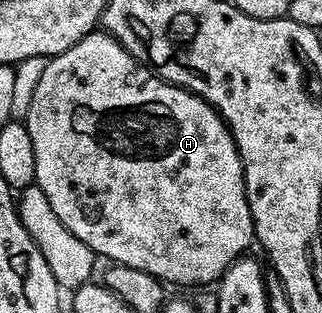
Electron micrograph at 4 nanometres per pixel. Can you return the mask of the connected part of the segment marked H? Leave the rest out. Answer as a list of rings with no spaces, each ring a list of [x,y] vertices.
[[[94,30],[85,35],[82,40],[75,42],[75,46],[71,46],[67,50],[63,50],[63,54],[52,57],[50,59],[47,70],[43,70],[43,78],[39,78],[39,87],[36,88],[35,94],[31,99],[30,109],[27,110],[27,116],[23,121],[25,128],[30,132],[31,145],[34,151],[35,158],[35,184],[40,187],[47,196],[51,207],[55,210],[55,214],[59,216],[59,221],[63,222],[67,230],[75,234],[80,242],[85,242],[91,251],[95,252],[98,257],[106,256],[106,261],[122,264],[123,266],[131,266],[135,270],[143,270],[147,274],[154,276],[156,280],[164,282],[166,285],[172,284],[210,284],[216,285],[220,281],[221,275],[228,270],[231,265],[242,256],[250,251],[249,247],[254,247],[255,237],[253,234],[253,219],[251,218],[251,210],[247,202],[247,194],[245,193],[245,179],[243,178],[243,166],[239,158],[239,150],[235,146],[233,136],[229,133],[229,127],[225,125],[223,117],[216,112],[211,105],[205,101],[202,96],[196,96],[193,92],[189,92],[185,88],[180,88],[174,84],[169,84],[160,76],[154,74],[142,61],[137,60],[132,54],[104,30]]]

